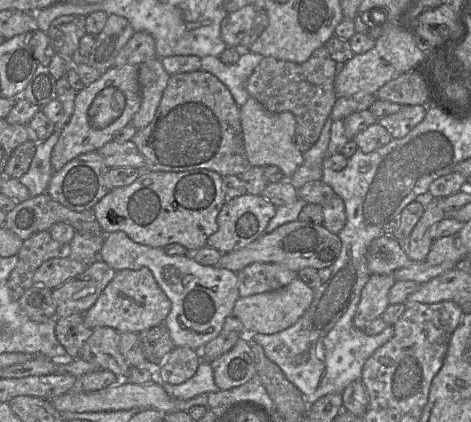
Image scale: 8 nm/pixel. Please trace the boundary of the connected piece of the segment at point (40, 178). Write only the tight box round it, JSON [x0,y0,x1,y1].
[19,128,59,197]

